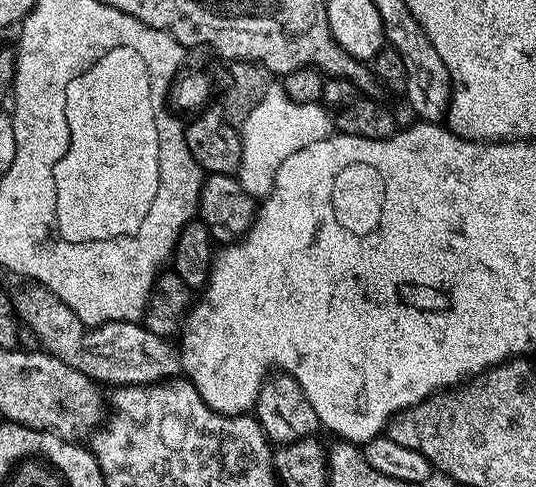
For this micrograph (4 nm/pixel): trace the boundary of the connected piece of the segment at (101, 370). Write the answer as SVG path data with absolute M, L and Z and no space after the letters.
M28 286L24 292L24 312L22 308L22 320L28 323L28 328L40 339L39 347L49 357L60 356L61 365L81 371L90 379L99 382L101 385L112 384L111 386L147 386L171 381L181 375L179 355L174 351L167 339L161 336L150 334L143 323L116 322L99 324L97 328L86 327L74 313L65 309L64 303L56 297L53 292L39 286Z

